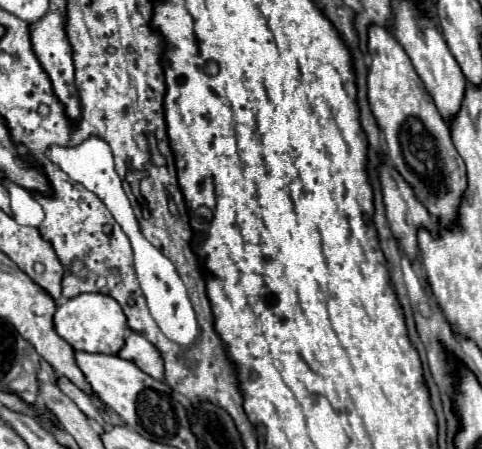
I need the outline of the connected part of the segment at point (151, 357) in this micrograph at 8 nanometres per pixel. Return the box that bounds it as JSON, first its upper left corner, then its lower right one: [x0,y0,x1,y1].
[117,333,163,381]

